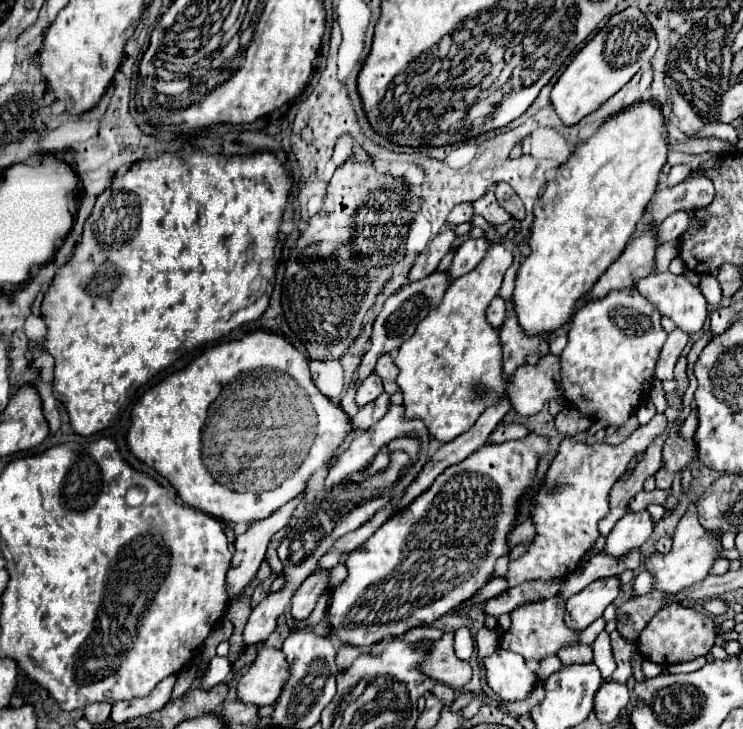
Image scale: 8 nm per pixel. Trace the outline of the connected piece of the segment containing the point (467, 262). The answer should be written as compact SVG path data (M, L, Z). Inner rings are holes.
M479 237L479 239L467 239L459 251L455 253L453 257L453 263L449 267L451 271L451 279L457 279L469 271L473 271L481 261L483 257L487 255L491 243L485 239L485 237Z

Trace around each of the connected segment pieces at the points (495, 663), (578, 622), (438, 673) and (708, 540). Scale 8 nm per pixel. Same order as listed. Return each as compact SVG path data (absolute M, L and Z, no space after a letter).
M497 649L485 659L487 683L503 701L525 701L535 691L537 675L517 653Z
M603 577L589 583L583 591L579 591L567 601L567 609L569 609L567 625L583 631L597 617L603 615L605 607L613 603L619 593L621 593L619 577Z
M443 633L439 641L431 643L429 657L423 661L421 671L441 683L451 685L453 689L463 687L471 681L471 665L455 655L453 649L453 633Z
M693 502L691 507L687 509L687 513L681 517L681 521L679 521L679 525L675 529L673 549L667 555L655 553L655 555L651 555L647 559L647 571L651 571L655 575L655 579L657 579L655 589L661 589L661 591L667 591L667 593L679 593L679 591L703 581L709 575L713 563L719 559L721 537L723 535L725 535L723 531L711 533L711 531L701 527L696 502Z

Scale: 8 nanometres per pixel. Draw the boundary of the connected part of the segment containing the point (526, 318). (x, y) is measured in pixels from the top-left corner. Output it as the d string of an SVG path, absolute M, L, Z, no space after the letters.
M641 101L637 103L635 107L627 109L627 115L625 113L619 113L615 117L611 117L609 121L605 121L593 137L589 137L587 141L579 143L577 149L573 151L573 155L569 157L567 163L563 163L559 169L557 169L557 177L555 181L549 181L547 187L545 187L545 193L541 195L539 199L539 211L541 213L535 213L535 221L533 221L533 227L531 227L531 255L521 263L519 267L519 273L517 273L517 281L515 281L515 293L513 293L513 301L515 301L515 311L517 311L517 317L519 317L519 323L521 327L527 331L527 333L543 333L543 331L557 331L559 327L563 327L567 323L567 319L571 317L573 309L577 307L577 301L581 301L581 297L585 293L589 293L589 289L595 285L595 281L605 273L605 269L615 263L619 259L619 255L623 253L627 241L631 239L631 235L635 233L641 217L645 215L645 209L649 205L649 201L653 199L655 191L657 191L657 183L659 183L659 175L661 175L661 169L663 165L667 163L667 153L669 153L669 147L667 147L667 119L663 115L663 109L655 103L649 103L649 101Z

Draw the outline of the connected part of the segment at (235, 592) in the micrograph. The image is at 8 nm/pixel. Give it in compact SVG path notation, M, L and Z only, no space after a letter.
M295 497L281 509L277 509L271 517L255 521L243 535L235 539L235 555L231 567L227 571L227 595L229 601L243 595L247 585L255 579L261 561L265 559L271 537L287 527L293 511L301 503L301 497Z

